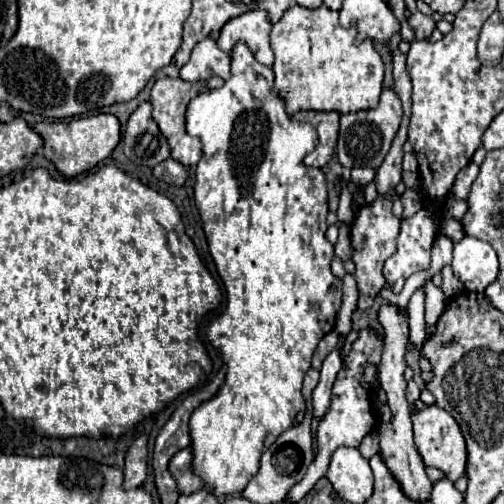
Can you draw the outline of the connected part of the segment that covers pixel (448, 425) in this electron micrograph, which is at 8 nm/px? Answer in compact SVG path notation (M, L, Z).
M426 406L410 414L414 426L414 444L426 466L434 466L444 472L450 482L456 482L466 474L466 442L456 424L456 420L444 412L440 406Z

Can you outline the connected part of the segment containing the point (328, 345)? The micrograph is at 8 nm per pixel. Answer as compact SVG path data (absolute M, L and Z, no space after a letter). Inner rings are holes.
M330 332L328 336L324 336L324 340L320 340L320 344L318 344L318 348L316 348L316 356L312 358L312 368L314 368L314 370L320 370L322 360L324 360L326 354L332 352L336 346L338 346L338 334L336 334L336 332Z

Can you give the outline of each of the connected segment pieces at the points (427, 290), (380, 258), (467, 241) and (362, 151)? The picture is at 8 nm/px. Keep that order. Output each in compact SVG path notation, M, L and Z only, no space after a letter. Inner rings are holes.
M430 278L422 284L422 290L424 290L424 298L426 298L426 330L428 330L428 324L436 324L438 316L444 312L446 296L442 294L442 290L438 286L434 286L434 282Z
M390 192L388 194L378 194L378 198L370 204L364 204L360 210L358 210L358 216L354 220L354 226L350 230L350 240L352 240L352 248L354 248L354 254L352 254L352 260L356 264L356 282L358 282L358 292L360 292L360 298L358 298L358 310L368 310L374 302L374 298L380 294L380 290L386 286L386 278L382 274L382 268L384 268L384 262L386 258L390 258L396 250L396 238L398 238L398 232L400 232L400 218L394 216L392 212L392 198L390 198Z
M464 236L454 244L452 270L466 290L482 292L498 276L498 258L488 242Z
M382 90L378 108L342 114L340 116L340 138L338 138L338 148L336 148L336 156L338 156L340 164L344 168L378 170L392 146L400 120L402 120L402 104L400 104L400 98L396 96L396 92L392 92L392 90Z

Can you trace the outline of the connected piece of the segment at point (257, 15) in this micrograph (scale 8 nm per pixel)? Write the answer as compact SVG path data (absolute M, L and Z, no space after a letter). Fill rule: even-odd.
M250 10L250 12L244 12L244 14L228 20L216 42L228 54L232 52L236 42L244 42L254 52L258 62L272 66L274 56L272 56L272 48L270 48L270 30L272 30L272 22L268 18L268 12Z

